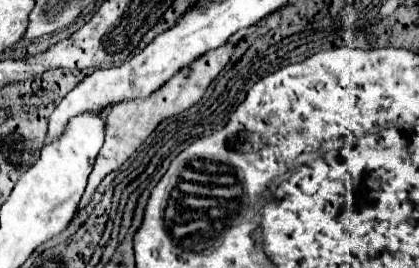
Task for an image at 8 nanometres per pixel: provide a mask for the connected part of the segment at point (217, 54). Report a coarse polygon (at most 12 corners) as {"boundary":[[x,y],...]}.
{"boundary":[[227,41],[155,95],[115,103],[79,207],[167,117],[193,107],[231,61]]}

